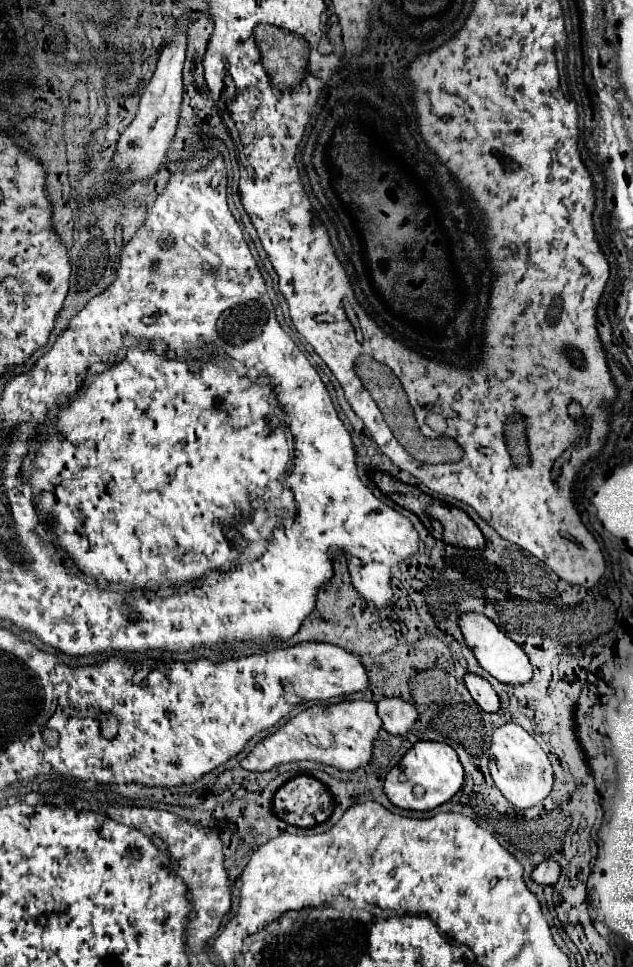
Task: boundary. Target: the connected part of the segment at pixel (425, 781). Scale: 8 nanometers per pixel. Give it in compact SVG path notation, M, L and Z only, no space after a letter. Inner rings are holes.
M415 742L401 762L391 768L385 778L385 794L389 800L405 810L433 810L435 806L453 798L463 784L463 766L457 752L445 742ZM413 786L423 786L425 794L421 798L413 796Z

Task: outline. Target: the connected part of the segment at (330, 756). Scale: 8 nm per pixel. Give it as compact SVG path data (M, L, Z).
M345 700L331 706L311 706L291 718L277 732L259 742L251 754L241 760L241 768L253 772L271 770L277 764L297 762L297 760L315 760L335 766L337 770L357 770L371 760L373 740L381 728L375 702L367 700Z

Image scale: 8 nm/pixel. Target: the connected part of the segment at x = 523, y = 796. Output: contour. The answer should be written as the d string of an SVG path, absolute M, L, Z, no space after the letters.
M503 724L493 732L489 748L489 772L501 794L517 808L531 808L545 800L553 788L553 770L537 740L517 724Z

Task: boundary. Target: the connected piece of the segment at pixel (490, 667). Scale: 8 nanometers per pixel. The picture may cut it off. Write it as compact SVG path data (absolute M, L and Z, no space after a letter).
M477 612L459 614L459 628L465 638L465 644L471 648L471 652L475 654L481 668L487 670L493 678L497 678L499 682L505 682L505 684L525 684L531 680L533 670L531 670L531 664L529 664L525 652L511 638L507 638L497 628L495 622L485 618L485 614L477 614Z

